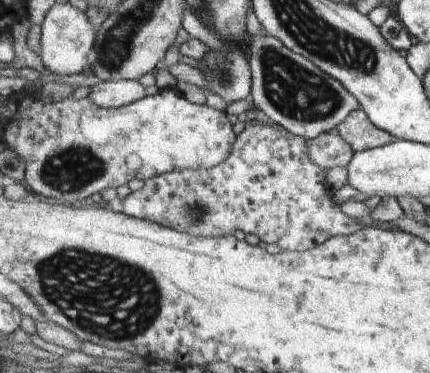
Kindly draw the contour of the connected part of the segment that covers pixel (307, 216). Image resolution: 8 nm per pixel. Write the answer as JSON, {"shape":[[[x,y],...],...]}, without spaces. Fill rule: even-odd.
{"shape":[[[249,120],[245,121],[244,130],[238,135],[236,144],[233,146],[232,152],[228,155],[225,161],[222,161],[218,166],[212,167],[211,169],[186,169],[186,170],[175,170],[172,172],[164,173],[163,175],[148,179],[145,181],[145,185],[140,189],[133,192],[133,195],[129,199],[123,201],[123,213],[129,214],[130,216],[141,218],[144,220],[154,221],[158,224],[173,227],[174,230],[181,230],[190,234],[198,236],[211,236],[221,237],[235,233],[235,231],[243,231],[246,233],[257,234],[262,241],[266,243],[277,243],[283,251],[293,250],[308,250],[315,246],[324,244],[328,239],[333,236],[351,235],[361,231],[363,227],[367,227],[361,221],[361,219],[355,219],[350,217],[347,213],[343,213],[341,204],[335,203],[333,199],[333,190],[331,190],[326,184],[327,181],[327,168],[318,166],[310,158],[310,140],[307,138],[295,135],[291,133],[286,127],[281,124],[275,124],[269,120]]]}

